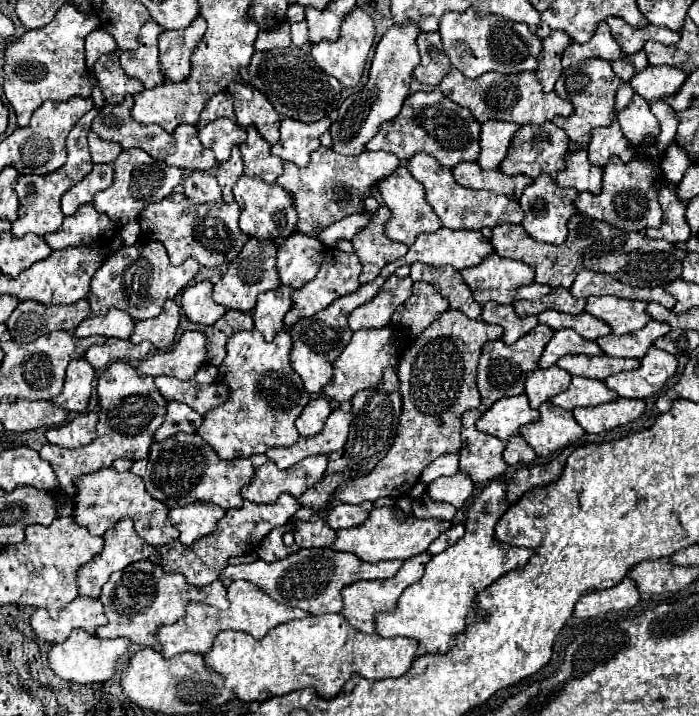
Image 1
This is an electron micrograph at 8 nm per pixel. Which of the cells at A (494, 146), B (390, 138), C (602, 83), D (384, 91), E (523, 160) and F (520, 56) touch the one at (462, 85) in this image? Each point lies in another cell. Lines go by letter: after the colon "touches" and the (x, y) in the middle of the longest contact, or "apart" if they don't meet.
A: touches (502, 120)
B: touches (459, 105)
C: touches (566, 99)
D: apart
E: touches (536, 124)
F: touches (490, 72)

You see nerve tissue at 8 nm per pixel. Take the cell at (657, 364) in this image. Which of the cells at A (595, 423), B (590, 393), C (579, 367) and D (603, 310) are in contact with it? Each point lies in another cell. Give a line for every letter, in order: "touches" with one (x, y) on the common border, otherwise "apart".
A: touches (630, 398)
B: touches (610, 388)
C: touches (624, 371)
D: apart

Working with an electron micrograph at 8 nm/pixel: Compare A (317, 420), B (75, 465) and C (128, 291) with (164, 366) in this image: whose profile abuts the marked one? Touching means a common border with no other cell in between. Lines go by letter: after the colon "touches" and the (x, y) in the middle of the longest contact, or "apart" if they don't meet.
A: apart
B: touches (142, 375)
C: apart

